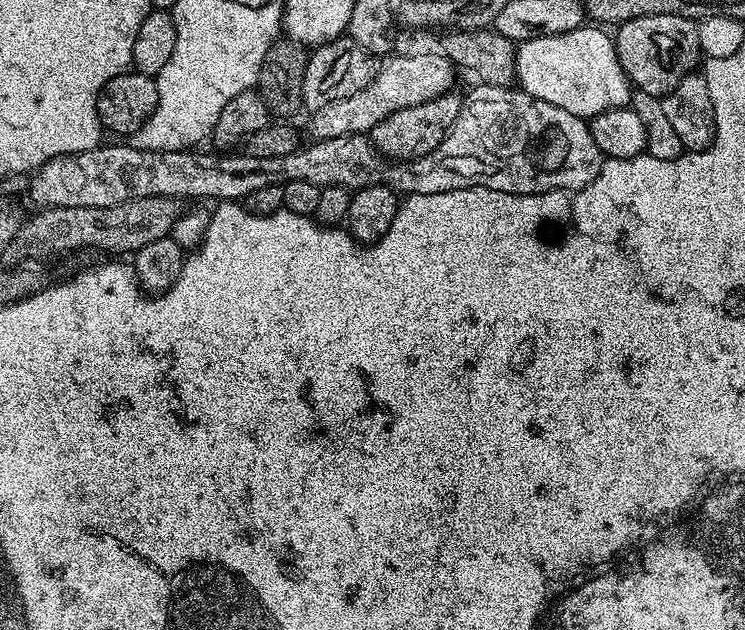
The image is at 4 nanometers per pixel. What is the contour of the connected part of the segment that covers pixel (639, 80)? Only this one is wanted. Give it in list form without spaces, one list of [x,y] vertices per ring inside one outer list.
[[[650,14],[642,18],[630,18],[615,29],[618,62],[628,75],[633,89],[663,98],[701,63],[702,53],[696,25],[695,19],[686,16]]]

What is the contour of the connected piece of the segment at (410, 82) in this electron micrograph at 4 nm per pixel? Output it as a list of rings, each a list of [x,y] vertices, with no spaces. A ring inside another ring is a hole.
[[[439,51],[420,52],[417,56],[396,56],[385,59],[373,75],[372,81],[358,94],[330,102],[315,109],[308,120],[308,132],[313,141],[329,140],[335,136],[358,136],[371,133],[382,118],[390,118],[396,110],[406,110],[406,106],[418,106],[427,100],[443,96],[453,91],[457,69]],[[393,59],[393,60],[392,60]]]

